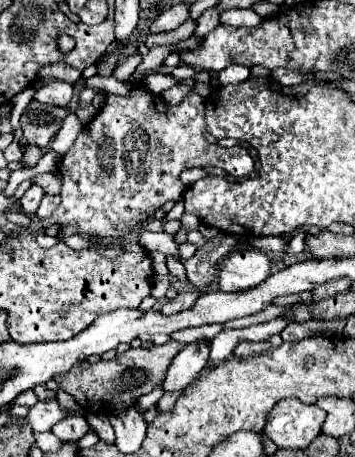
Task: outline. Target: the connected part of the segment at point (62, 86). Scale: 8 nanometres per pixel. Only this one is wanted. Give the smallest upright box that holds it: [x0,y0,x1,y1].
[34,80,74,108]

